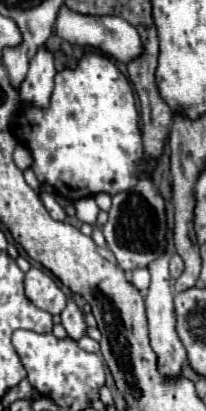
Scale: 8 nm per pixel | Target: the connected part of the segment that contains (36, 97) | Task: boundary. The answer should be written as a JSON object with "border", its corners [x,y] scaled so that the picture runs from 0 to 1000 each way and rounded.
{"border":[[[194,114],[175,134],[146,144],[136,182],[117,202],[97,202],[87,226],[107,251],[155,251],[175,260],[223,260],[243,246],[243,226],[262,212],[262,134],[223,114]]]}

